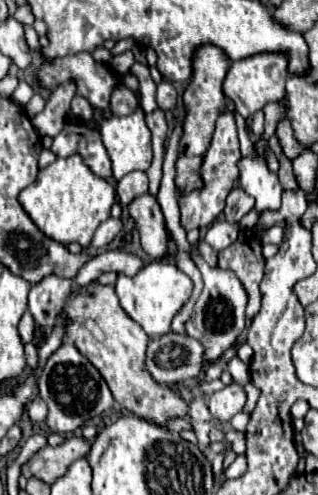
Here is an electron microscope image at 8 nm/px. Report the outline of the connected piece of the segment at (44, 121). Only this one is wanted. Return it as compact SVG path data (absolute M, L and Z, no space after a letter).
M70 81L50 93L50 99L48 99L44 111L32 119L32 125L40 135L54 137L56 133L60 133L60 129L64 127L66 115L70 111L70 101L74 97L74 89L76 89L76 85Z

